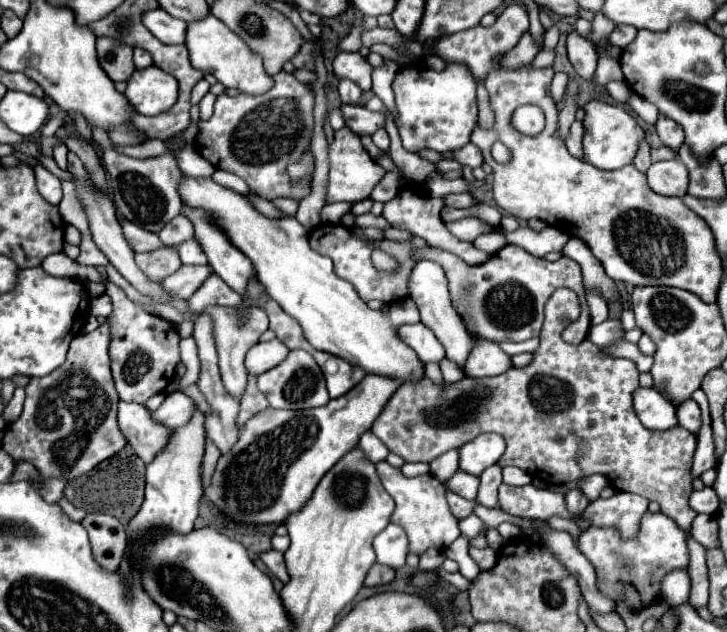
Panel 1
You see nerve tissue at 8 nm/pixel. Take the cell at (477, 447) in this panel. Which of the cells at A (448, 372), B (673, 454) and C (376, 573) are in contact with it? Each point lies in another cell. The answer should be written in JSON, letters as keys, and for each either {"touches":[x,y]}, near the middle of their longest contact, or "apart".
{"A":"apart","B":{"touches":[489,432]},"C":"apart"}

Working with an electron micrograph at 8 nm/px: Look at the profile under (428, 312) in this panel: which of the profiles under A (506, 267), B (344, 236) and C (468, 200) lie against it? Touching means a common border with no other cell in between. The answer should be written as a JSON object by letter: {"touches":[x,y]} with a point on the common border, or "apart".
{"A":{"touches":[448,292]},"B":{"touches":[407,278]},"C":"apart"}

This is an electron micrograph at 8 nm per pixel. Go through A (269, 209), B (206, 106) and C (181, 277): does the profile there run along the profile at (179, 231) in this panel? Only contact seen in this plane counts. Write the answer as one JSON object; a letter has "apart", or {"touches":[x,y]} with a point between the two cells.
{"A":"apart","B":"apart","C":"apart"}

